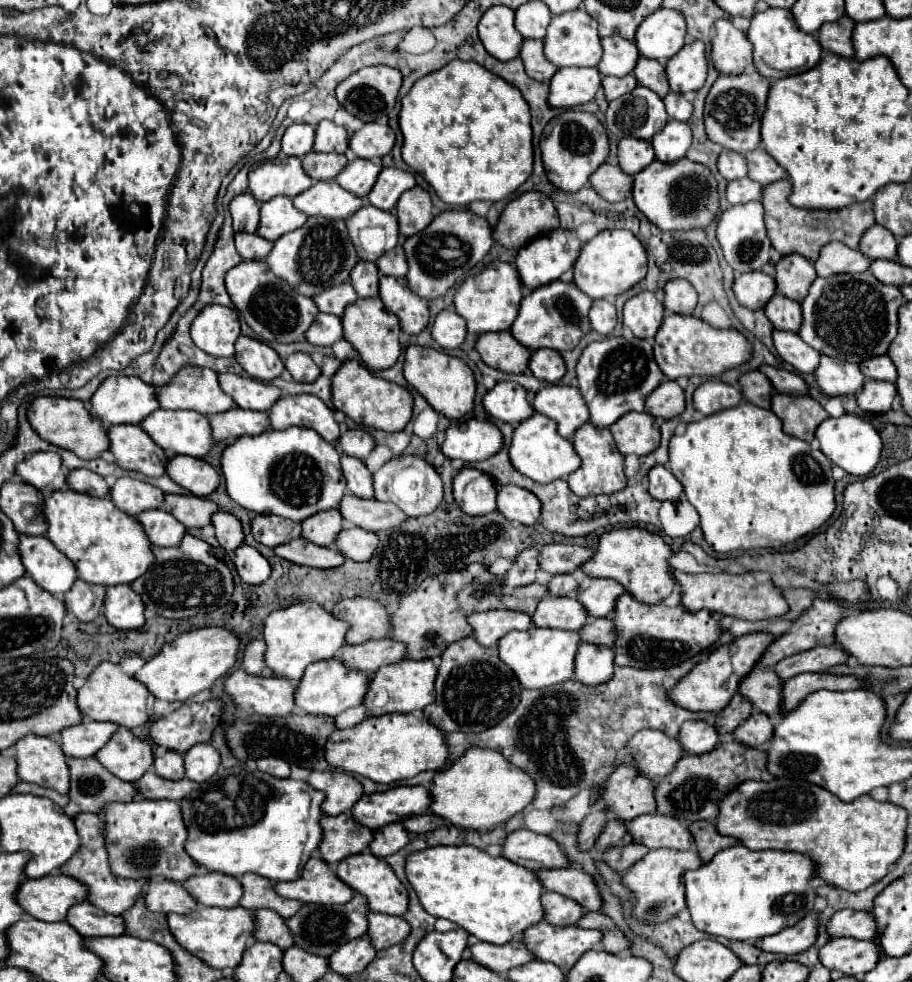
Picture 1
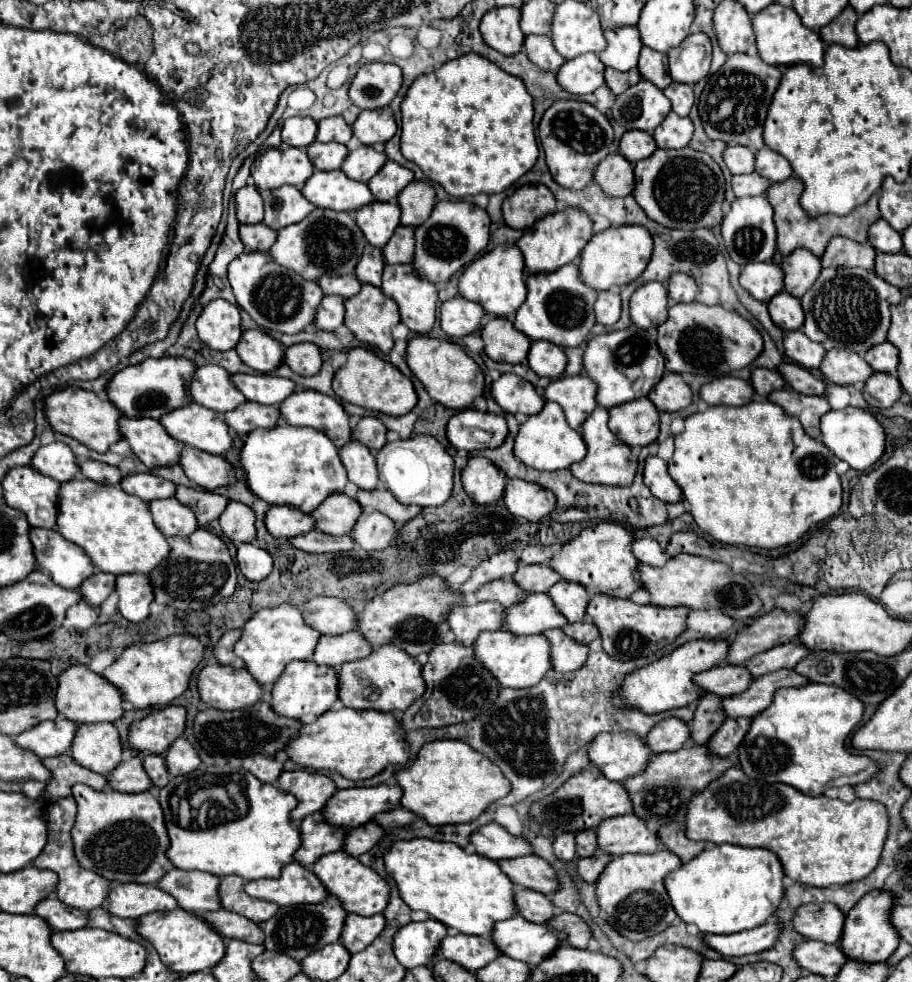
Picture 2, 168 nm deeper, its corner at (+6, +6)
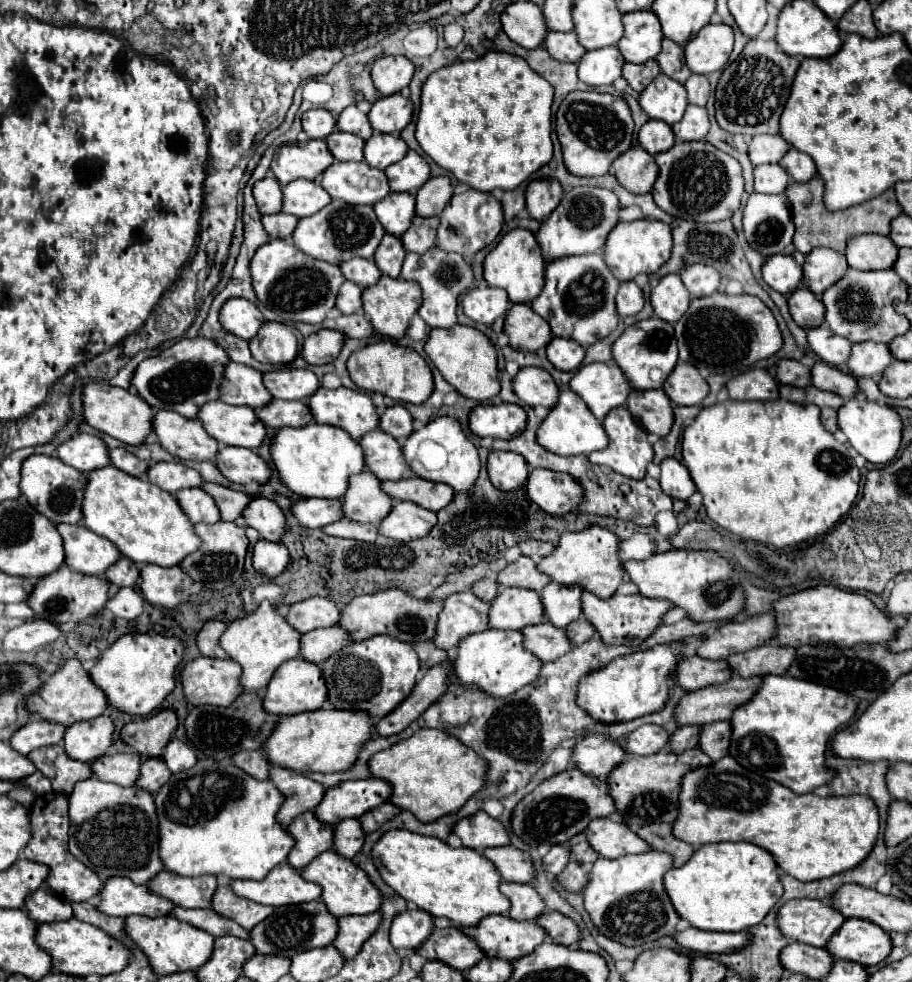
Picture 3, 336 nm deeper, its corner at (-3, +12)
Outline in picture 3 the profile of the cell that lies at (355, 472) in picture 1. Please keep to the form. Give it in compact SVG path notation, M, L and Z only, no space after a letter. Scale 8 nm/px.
M374 430L360 440L360 446L368 470L378 474L380 480L400 480L410 472L410 466L406 466L406 460L402 458L402 446L394 436Z

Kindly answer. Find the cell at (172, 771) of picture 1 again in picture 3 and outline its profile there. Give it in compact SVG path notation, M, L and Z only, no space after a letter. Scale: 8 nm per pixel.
M148 758L140 766L140 778L136 780L136 786L142 790L150 790L150 794L156 794L168 778L170 770L162 762L162 758Z

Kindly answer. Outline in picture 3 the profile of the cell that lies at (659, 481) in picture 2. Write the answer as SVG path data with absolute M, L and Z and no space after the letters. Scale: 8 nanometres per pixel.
M664 458L662 464L662 474L660 474L660 486L662 490L678 500L688 500L696 492L696 484L690 478L686 466L682 466L680 460L676 458Z

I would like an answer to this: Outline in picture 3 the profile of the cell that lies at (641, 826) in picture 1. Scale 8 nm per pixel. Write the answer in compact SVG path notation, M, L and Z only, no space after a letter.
M594 818L584 834L590 842L590 848L596 850L602 858L620 858L626 854L640 854L650 850L650 846L628 826L612 822L610 818Z

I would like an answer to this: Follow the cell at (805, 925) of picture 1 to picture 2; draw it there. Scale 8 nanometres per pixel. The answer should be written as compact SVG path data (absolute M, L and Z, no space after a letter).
M769 920L763 926L737 932L733 936L705 936L705 942L723 956L745 956L771 948L777 936L781 936L781 928L777 928L777 920Z

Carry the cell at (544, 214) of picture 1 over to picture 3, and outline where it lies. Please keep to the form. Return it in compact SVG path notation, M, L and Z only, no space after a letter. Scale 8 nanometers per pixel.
M554 178L532 180L526 188L526 208L532 218L548 218L562 200L562 186Z

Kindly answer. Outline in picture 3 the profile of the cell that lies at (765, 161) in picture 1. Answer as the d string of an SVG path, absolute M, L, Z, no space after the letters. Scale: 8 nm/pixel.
M796 148L788 150L788 154L780 160L780 166L792 176L794 182L808 182L808 178L816 176L814 160Z

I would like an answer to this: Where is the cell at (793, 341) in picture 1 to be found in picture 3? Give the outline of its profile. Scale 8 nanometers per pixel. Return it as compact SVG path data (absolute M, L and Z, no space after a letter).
M826 324L820 326L820 328L808 330L808 342L810 342L810 348L826 364L840 366L840 364L848 362L848 358L850 358L850 346L852 346L852 342L848 338L842 338L842 336L830 332Z

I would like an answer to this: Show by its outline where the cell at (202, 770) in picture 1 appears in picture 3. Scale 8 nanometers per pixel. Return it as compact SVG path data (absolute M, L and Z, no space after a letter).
M172 738L168 742L168 746L162 752L162 760L166 762L166 766L172 774L182 772L182 770L190 770L198 762L192 748L186 742L178 740L178 738Z

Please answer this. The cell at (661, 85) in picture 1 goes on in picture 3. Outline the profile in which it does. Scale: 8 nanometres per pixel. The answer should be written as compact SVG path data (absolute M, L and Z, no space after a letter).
M664 38L664 42L662 42L662 52L656 56L662 72L664 72L666 76L678 80L680 84L684 84L684 82L688 80L688 76L692 74L692 72L688 70L688 66L684 64L682 56L684 56L682 46L678 46L676 42L670 42L668 38Z

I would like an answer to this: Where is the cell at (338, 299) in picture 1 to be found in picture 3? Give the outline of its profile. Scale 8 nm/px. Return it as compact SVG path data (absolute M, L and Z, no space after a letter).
M352 258L348 262L342 262L340 268L342 268L346 280L358 282L362 288L376 284L378 278L382 276L378 266L374 266L374 260L366 260L366 258Z

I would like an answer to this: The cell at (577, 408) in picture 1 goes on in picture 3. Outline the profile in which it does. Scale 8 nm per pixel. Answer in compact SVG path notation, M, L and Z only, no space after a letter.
M586 364L572 378L570 388L588 404L598 420L618 406L626 404L630 384L616 364Z

